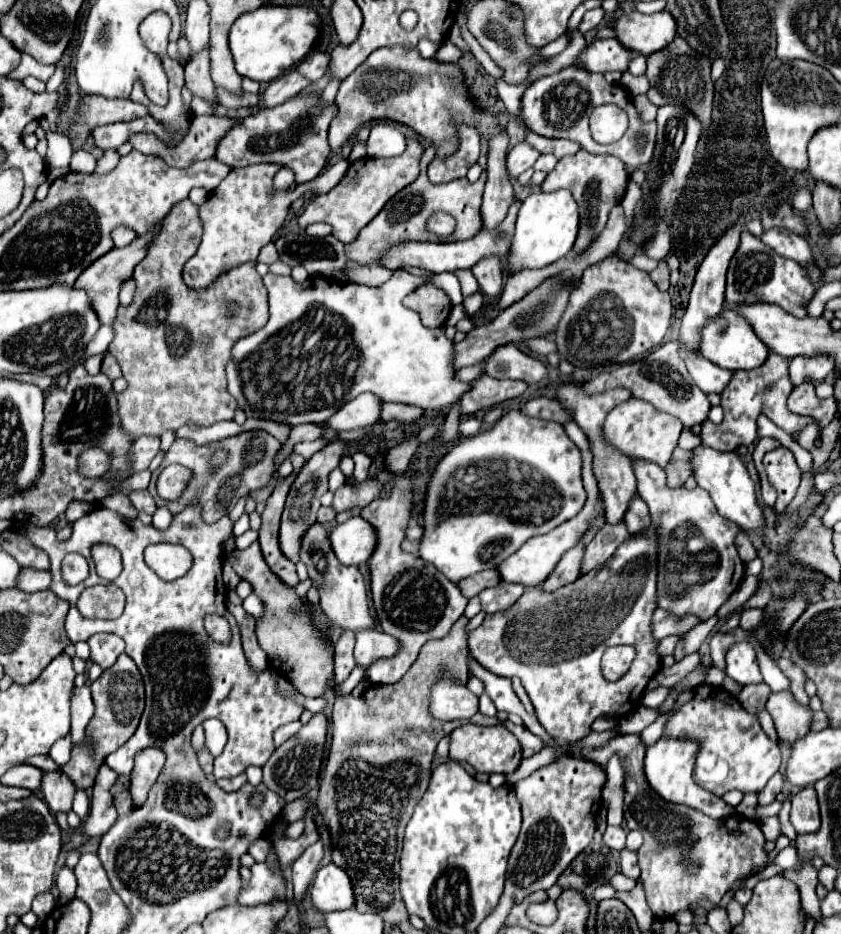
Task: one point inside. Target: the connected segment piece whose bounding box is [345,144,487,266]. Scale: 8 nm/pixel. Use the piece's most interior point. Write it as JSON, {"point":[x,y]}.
{"point":[404,217]}

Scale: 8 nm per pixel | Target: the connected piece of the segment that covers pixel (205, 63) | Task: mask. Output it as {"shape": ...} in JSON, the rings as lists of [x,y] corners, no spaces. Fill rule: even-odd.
{"shape":[[[207,50],[191,56],[189,64],[185,66],[185,86],[191,90],[193,96],[199,96],[211,102],[215,108],[219,108],[215,84],[209,76],[209,52]]]}

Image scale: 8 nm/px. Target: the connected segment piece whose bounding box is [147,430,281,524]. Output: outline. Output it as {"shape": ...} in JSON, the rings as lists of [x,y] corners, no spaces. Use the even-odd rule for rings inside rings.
{"shape":[[[249,430],[249,432],[241,432],[237,436],[229,436],[217,444],[209,444],[209,446],[193,446],[193,442],[189,440],[175,440],[173,446],[169,448],[169,452],[165,454],[165,460],[159,467],[157,472],[153,472],[151,482],[149,482],[149,494],[153,496],[153,500],[157,502],[157,506],[165,506],[171,514],[179,514],[181,510],[185,510],[191,502],[201,506],[201,518],[207,524],[217,522],[219,518],[227,516],[233,506],[237,504],[239,498],[243,498],[245,494],[263,488],[273,472],[273,458],[277,454],[277,450],[281,448],[281,442],[277,438],[273,438],[269,432],[265,430]],[[215,452],[225,452],[225,462],[219,468],[211,466],[211,458]],[[169,464],[183,464],[189,470],[193,470],[193,480],[189,482],[185,494],[175,500],[175,502],[165,502],[163,498],[159,498],[157,490],[155,490],[155,480],[157,480],[160,472],[169,466]]]}

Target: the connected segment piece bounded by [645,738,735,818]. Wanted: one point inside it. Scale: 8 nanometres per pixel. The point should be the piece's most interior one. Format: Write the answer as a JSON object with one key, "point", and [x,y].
{"point":[668,763]}

